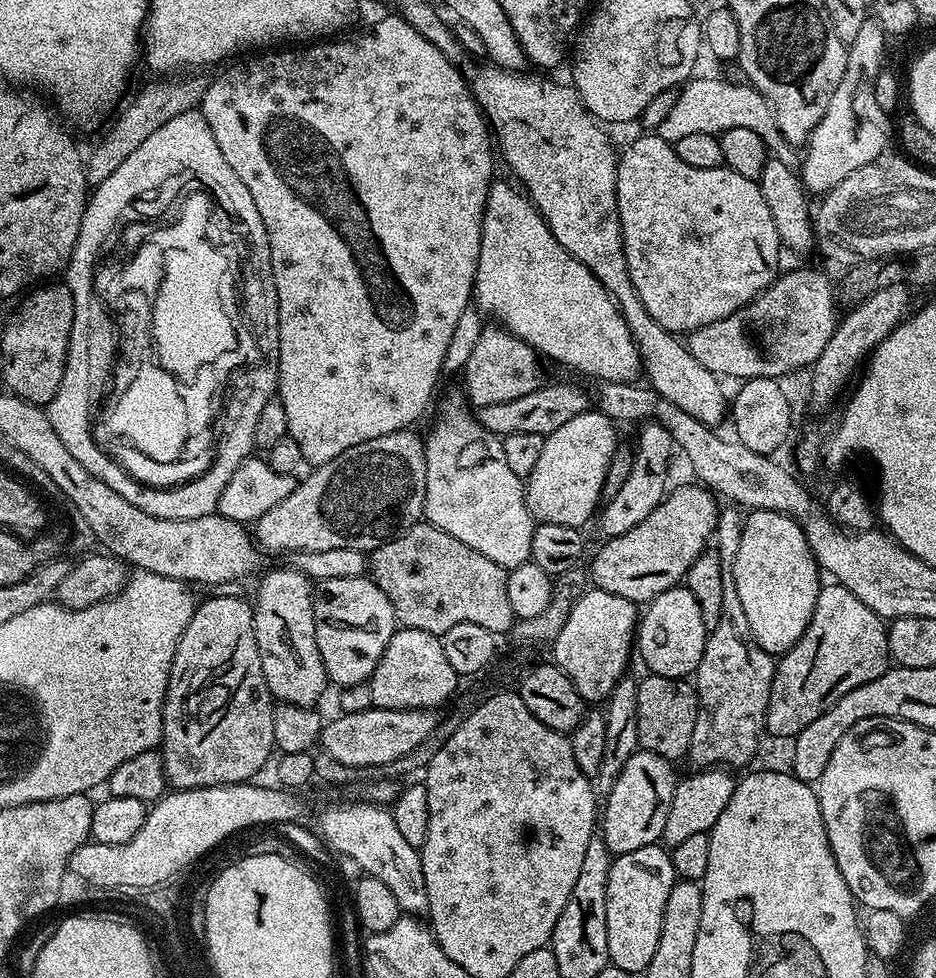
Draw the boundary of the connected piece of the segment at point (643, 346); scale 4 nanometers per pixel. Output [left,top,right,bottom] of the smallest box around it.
[462,62,730,426]

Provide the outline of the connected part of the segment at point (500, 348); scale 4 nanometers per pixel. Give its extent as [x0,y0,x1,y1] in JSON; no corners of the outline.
[462,326,545,410]

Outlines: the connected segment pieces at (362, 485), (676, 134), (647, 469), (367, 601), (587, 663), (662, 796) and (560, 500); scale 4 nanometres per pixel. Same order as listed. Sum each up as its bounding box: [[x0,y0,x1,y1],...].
[[254,430,426,554],[658,79,797,168],[598,422,674,538],[312,575,398,688],[550,586,638,702],[598,750,678,857],[526,410,618,528]]

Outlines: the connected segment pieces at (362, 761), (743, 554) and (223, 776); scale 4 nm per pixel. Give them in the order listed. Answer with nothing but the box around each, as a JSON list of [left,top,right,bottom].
[[318,706,438,767],[732,511,822,658],[159,596,276,789]]

